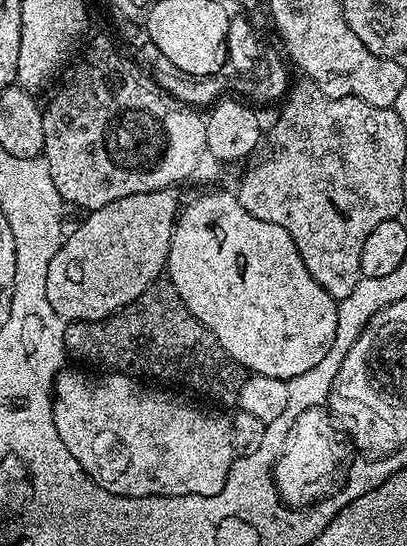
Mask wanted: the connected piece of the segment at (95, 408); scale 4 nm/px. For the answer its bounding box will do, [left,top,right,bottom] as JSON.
[54,287,235,497]

